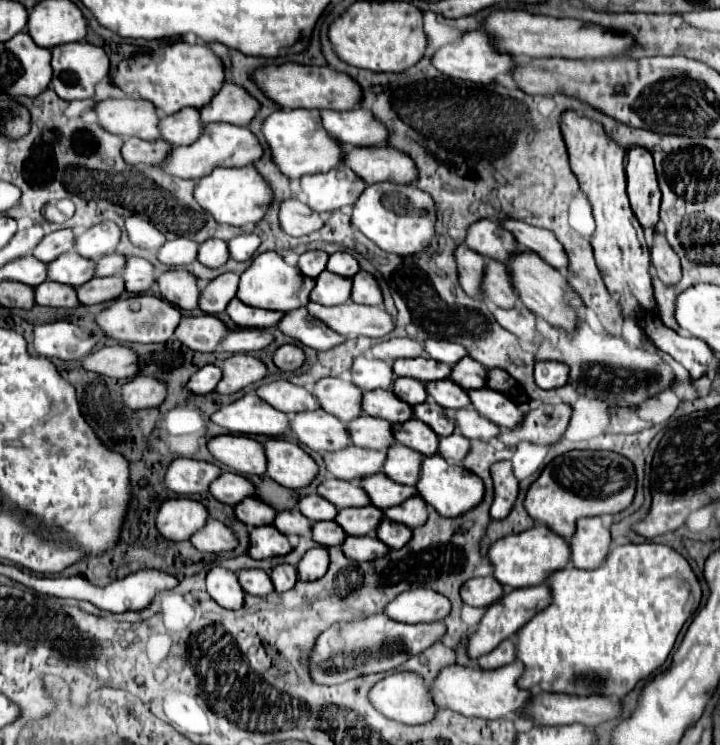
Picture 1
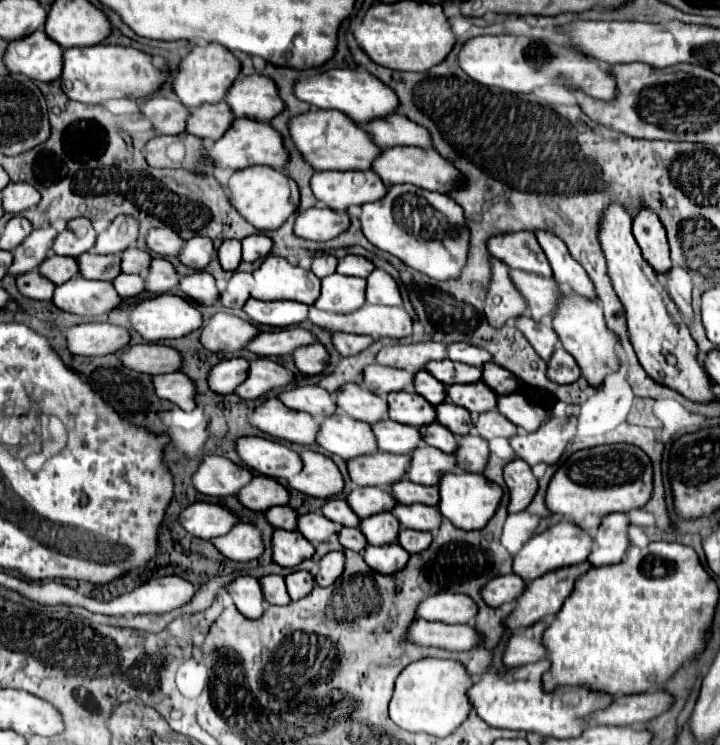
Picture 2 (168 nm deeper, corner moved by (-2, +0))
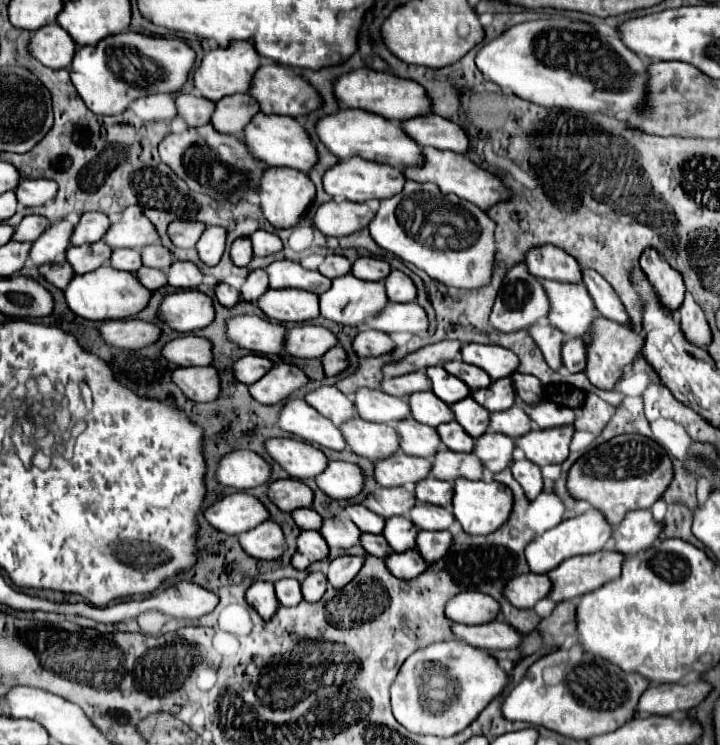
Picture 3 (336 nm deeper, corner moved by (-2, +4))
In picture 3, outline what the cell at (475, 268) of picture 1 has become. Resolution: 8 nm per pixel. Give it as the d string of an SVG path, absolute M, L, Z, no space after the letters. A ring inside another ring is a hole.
M525 263L515 265L507 273L507 277L501 285L501 291L497 295L497 301L495 301L495 307L491 313L491 325L503 333L521 331L521 329L531 327L537 321L547 319L547 315L549 315L549 301L545 299L545 289L541 287L541 281L527 271Z

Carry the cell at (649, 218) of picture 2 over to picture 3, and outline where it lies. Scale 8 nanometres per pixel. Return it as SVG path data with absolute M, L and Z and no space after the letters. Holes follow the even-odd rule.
M647 249L641 255L639 263L659 303L665 309L669 309L669 313L675 313L681 307L681 301L685 299L685 285L683 285L681 275L667 261L663 261L653 249Z

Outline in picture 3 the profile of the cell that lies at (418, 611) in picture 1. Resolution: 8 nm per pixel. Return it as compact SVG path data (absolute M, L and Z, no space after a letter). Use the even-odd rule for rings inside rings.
M477 591L459 593L445 605L445 615L451 621L463 625L481 625L497 619L499 613L501 613L499 603L493 597Z

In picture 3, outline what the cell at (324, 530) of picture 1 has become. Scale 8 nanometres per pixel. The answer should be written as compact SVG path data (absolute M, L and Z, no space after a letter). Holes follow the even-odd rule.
M363 533L361 535L361 545L365 547L365 551L369 555L375 555L375 557L381 557L385 559L385 555L389 555L391 547L385 543L383 535L369 535L369 533Z

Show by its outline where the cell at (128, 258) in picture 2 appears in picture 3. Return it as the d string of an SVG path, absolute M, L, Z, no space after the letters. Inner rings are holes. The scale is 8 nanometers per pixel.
M163 245L145 247L141 257L143 257L145 267L157 267L157 269L163 269L163 271L167 271L169 263L173 263L173 253Z

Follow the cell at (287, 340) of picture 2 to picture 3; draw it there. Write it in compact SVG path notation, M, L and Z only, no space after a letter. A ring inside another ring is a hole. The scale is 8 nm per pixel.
M295 325L285 337L285 351L293 357L321 359L335 345L339 345L339 339L329 329L317 325Z

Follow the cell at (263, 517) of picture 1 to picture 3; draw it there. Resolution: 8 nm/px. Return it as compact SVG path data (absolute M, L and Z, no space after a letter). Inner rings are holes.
M297 509L293 511L293 519L301 529L313 529L313 531L319 531L323 523L323 517L313 509Z

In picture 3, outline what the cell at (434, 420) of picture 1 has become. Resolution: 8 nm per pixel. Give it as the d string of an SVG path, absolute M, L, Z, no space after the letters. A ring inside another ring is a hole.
M467 397L463 401L457 401L455 405L451 405L457 423L473 437L481 437L487 427L489 427L489 411L485 407L481 407L473 397Z

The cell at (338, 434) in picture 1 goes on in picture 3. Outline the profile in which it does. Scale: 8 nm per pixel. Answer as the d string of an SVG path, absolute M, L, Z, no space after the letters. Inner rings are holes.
M355 417L347 421L345 427L341 425L341 433L345 435L345 441L353 453L371 461L387 459L399 451L397 429L393 425L379 425Z

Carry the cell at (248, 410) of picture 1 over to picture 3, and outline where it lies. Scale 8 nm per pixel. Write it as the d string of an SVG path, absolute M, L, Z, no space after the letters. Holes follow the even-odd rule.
M303 399L287 401L279 415L279 427L301 437L307 443L335 451L343 451L347 447L341 431L333 423L329 423L329 419L321 417L313 407L309 407Z

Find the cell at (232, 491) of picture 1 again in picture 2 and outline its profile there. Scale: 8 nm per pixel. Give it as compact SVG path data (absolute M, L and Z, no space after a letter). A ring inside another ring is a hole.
M255 475L251 479L251 483L247 483L243 489L237 491L237 499L241 501L243 507L247 507L251 511L265 511L265 507L287 505L289 493L275 479Z

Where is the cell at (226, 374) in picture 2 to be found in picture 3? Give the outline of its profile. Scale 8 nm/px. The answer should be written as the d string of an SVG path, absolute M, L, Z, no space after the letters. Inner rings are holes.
M247 355L247 357L241 357L233 369L235 369L235 377L241 381L241 383L255 383L259 381L269 369L273 369L273 361L269 361L269 357L265 355Z

